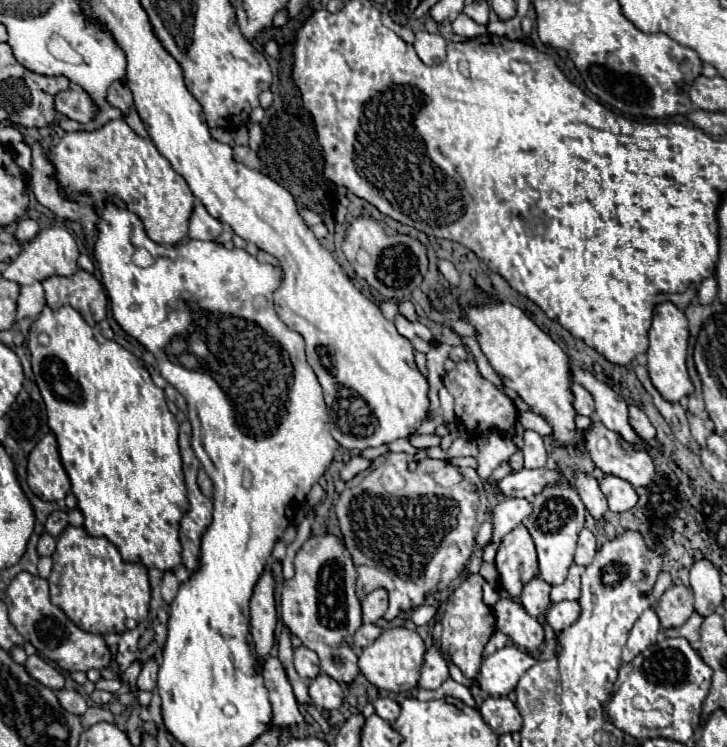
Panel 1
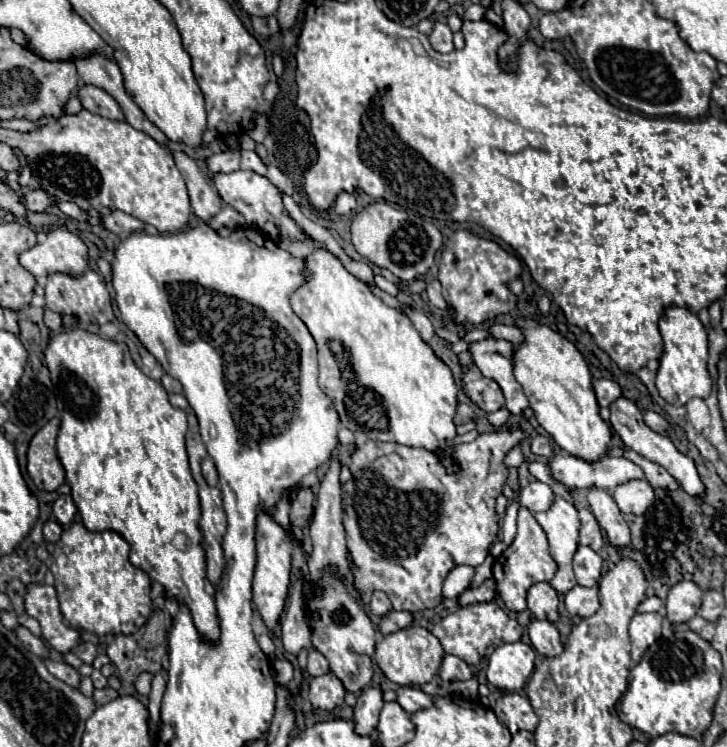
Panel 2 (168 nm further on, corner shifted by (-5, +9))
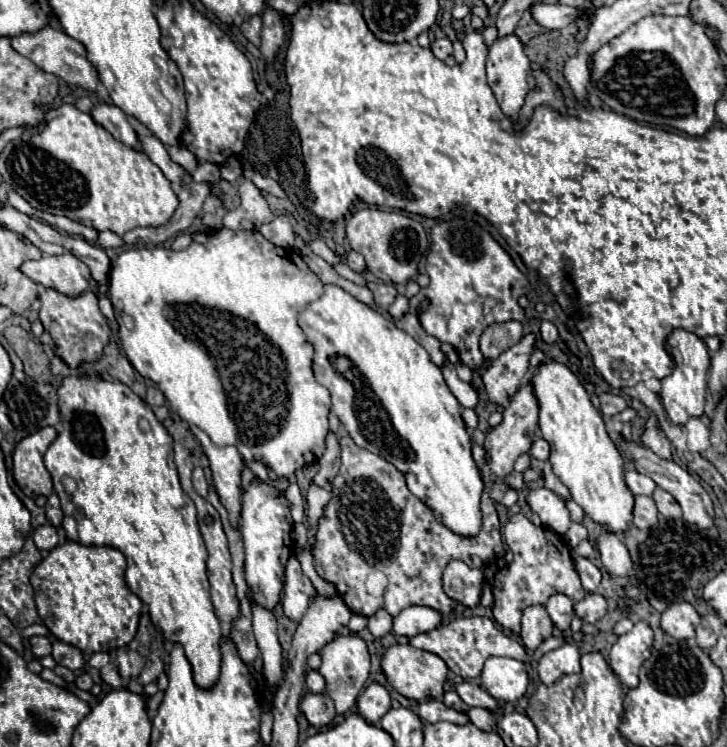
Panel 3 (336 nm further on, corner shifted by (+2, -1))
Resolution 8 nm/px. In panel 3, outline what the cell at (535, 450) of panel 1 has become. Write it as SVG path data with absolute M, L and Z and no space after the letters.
M538 438L538 440L532 444L532 448L530 448L530 456L536 458L536 460L548 460L548 456L550 456L550 446L548 446L548 442L544 442L542 438Z

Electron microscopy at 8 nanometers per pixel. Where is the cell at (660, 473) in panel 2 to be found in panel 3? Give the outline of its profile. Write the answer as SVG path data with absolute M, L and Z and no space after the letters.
M656 488L656 490L654 490L652 500L656 502L656 508L658 508L658 512L660 512L664 518L672 518L672 520L680 520L680 518L682 518L680 504L674 500L674 496L670 496L668 492L664 492L662 488Z

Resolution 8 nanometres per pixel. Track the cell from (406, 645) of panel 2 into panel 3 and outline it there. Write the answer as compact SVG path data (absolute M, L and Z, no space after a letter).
M394 644L382 656L382 672L388 684L410 700L424 700L424 698L438 698L444 692L444 682L448 674L448 666L442 658L432 652L418 650L412 644Z

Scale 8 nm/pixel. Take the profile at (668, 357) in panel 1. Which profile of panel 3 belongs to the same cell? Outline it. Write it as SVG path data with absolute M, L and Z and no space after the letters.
M676 328L668 338L666 338L666 352L670 354L674 362L674 372L666 378L662 378L662 392L660 400L674 424L684 424L690 416L702 416L704 412L704 402L706 402L706 374L710 366L710 356L708 348L702 338L696 334Z

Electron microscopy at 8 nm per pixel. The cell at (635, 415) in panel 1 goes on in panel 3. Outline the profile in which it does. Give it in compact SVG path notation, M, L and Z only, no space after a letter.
M646 422L644 432L642 432L642 444L648 446L652 452L656 452L660 458L670 460L672 458L672 448L670 440L662 434L662 430L656 426L656 422Z

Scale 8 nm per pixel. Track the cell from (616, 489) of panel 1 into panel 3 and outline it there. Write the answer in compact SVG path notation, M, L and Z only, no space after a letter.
M636 496L632 510L632 524L640 530L652 528L658 522L658 510L650 496Z

